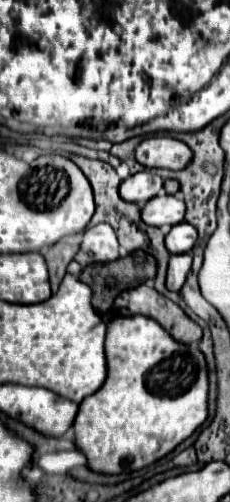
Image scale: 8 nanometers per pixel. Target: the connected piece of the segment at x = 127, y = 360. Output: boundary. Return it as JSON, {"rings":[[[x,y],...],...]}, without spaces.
{"rings":[[[133,315],[133,317],[117,317],[117,319],[109,319],[107,321],[107,341],[105,341],[105,355],[107,355],[107,379],[103,383],[103,387],[85,397],[85,401],[81,401],[79,405],[79,413],[75,417],[75,443],[77,447],[87,455],[87,465],[93,471],[99,473],[121,473],[121,471],[137,471],[143,469],[151,463],[155,463],[157,459],[165,457],[167,453],[171,453],[181,441],[185,441],[187,437],[191,437],[209,417],[209,373],[207,373],[207,359],[201,353],[199,345],[181,345],[179,341],[173,341],[173,337],[169,337],[169,333],[165,333],[165,329],[161,329],[161,325],[145,315]]]}

